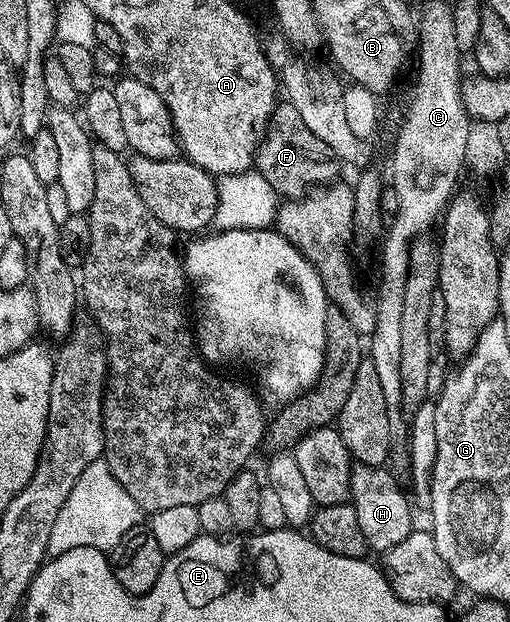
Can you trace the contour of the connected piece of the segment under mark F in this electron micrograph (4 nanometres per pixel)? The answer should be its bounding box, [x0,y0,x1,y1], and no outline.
[254,101,338,200]

